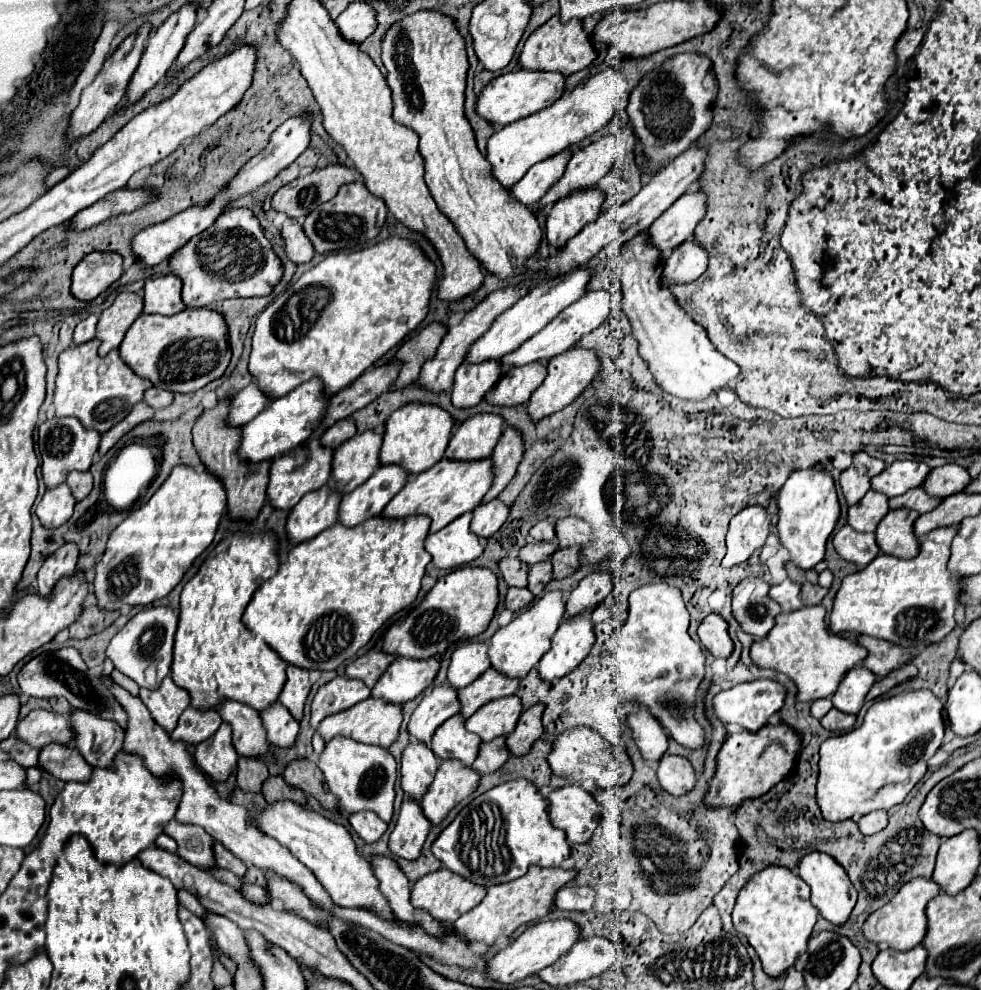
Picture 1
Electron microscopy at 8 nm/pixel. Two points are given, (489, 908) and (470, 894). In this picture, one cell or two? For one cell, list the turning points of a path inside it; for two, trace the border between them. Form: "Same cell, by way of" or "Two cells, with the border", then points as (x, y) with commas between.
Two cells, with the border (453, 926), (463, 914), (466, 914), (469, 910), (475, 908), (477, 904), (481, 903), (481, 900), (485, 897), (486, 889)

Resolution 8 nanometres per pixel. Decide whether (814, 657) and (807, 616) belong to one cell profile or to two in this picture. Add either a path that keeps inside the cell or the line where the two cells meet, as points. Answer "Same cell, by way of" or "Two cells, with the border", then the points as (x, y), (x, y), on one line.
Same cell, by way of (813, 657), (813, 627)

